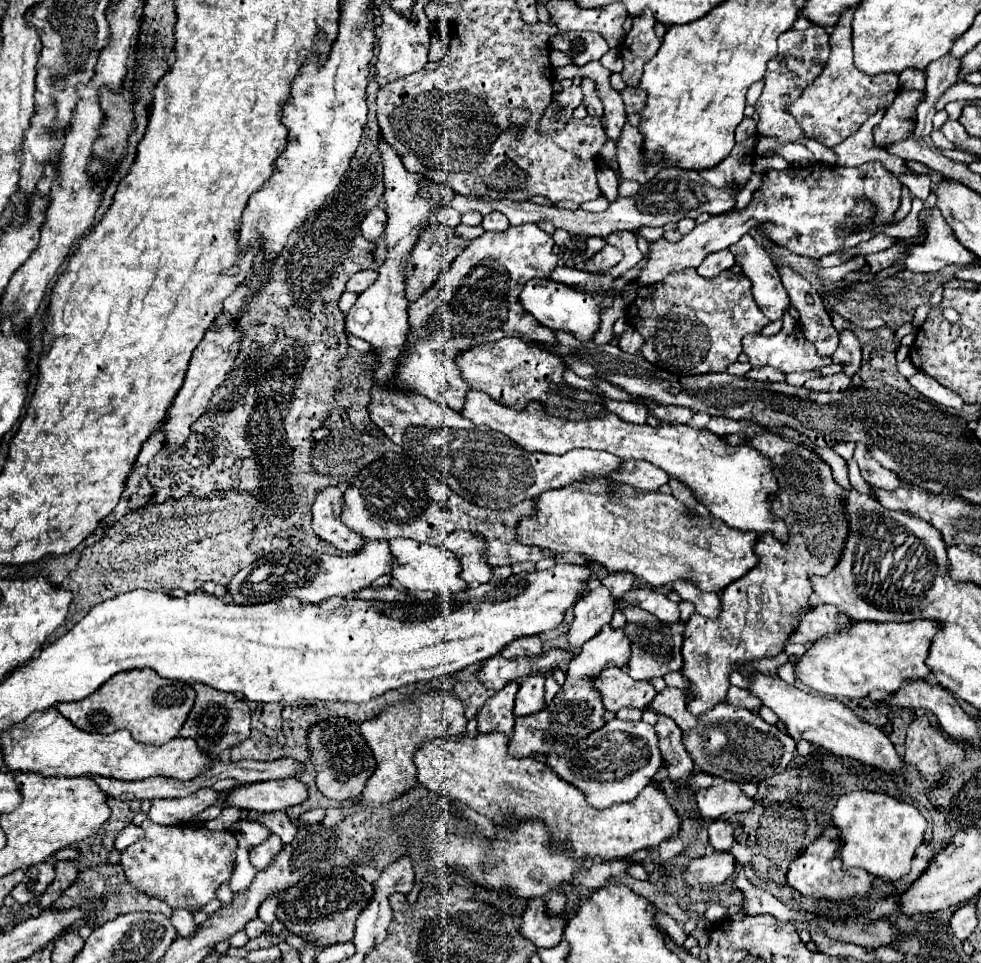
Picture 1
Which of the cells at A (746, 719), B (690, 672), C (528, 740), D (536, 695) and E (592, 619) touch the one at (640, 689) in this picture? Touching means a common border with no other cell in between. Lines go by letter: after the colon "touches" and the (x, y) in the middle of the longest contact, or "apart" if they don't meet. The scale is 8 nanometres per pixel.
A: touches (652, 699)
B: apart
C: touches (597, 690)
D: apart
E: apart

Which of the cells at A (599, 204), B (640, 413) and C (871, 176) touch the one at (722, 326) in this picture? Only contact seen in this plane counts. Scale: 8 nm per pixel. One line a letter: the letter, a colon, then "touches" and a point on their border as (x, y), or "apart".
A: apart
B: apart
C: touches (670, 273)

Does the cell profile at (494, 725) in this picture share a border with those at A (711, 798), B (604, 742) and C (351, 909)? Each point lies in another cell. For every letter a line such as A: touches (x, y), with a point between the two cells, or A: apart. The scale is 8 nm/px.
A: apart
B: apart
C: apart

